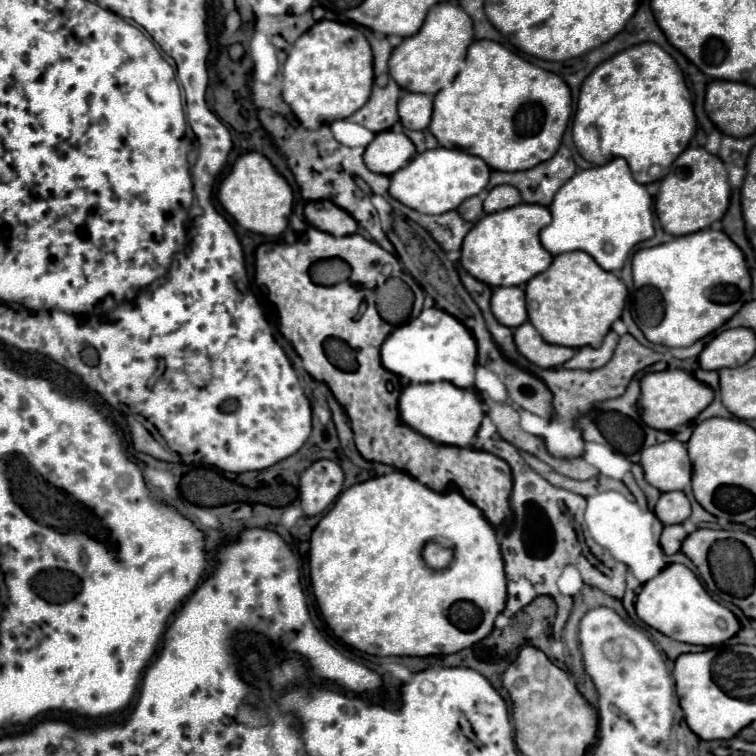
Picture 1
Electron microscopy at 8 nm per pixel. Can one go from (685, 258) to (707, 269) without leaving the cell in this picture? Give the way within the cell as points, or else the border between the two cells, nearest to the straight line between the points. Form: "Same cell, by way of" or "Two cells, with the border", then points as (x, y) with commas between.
Same cell, by way of (696, 265)

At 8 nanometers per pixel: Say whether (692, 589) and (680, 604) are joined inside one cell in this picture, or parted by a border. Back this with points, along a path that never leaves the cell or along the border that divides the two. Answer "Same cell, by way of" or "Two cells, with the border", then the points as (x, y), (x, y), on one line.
Same cell, by way of (677, 603)

